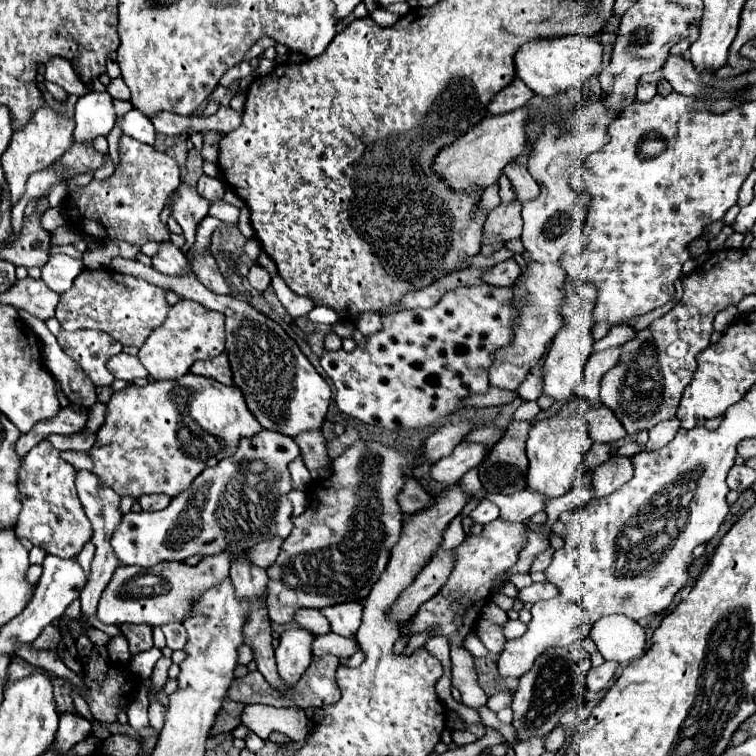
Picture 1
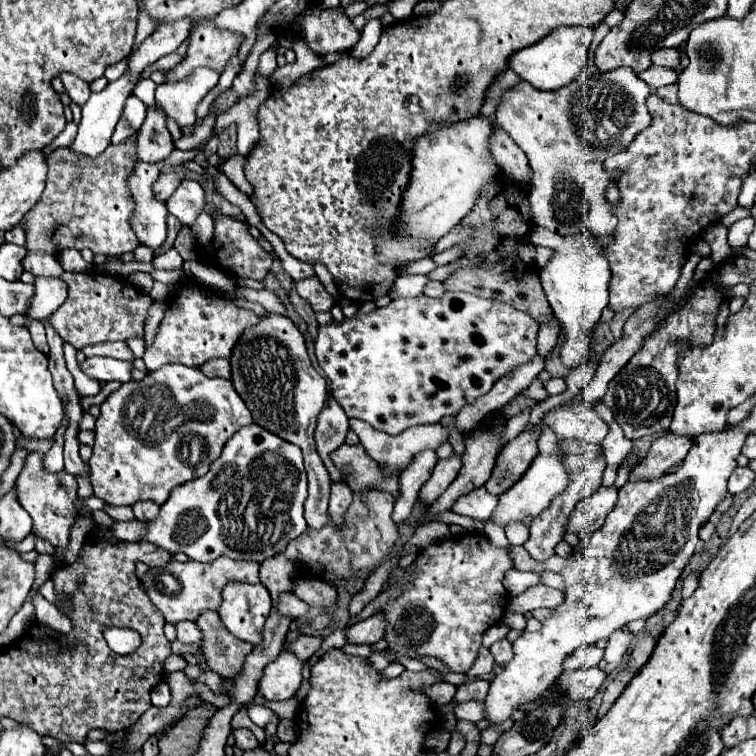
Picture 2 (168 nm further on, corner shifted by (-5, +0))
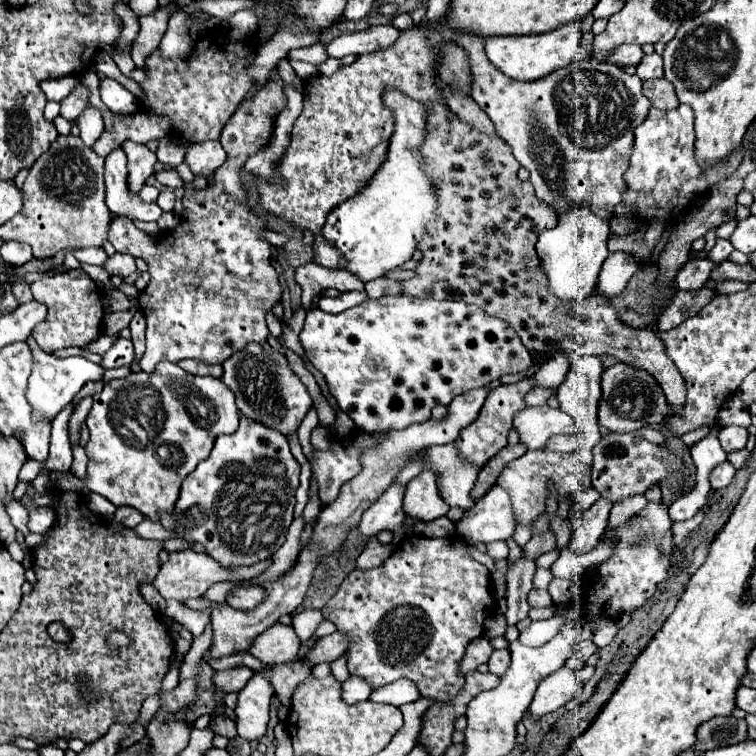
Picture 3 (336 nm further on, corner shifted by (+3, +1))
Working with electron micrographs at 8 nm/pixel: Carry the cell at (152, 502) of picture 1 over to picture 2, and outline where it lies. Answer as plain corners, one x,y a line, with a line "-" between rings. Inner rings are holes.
140,501
140,503
132,505
132,509
134,509
134,517
138,521
150,521
150,519
156,519
158,517
160,505
154,503
154,501

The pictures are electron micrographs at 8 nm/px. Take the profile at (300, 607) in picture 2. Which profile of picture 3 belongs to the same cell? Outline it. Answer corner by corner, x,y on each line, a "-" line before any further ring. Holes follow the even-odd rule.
246,586
246,588
234,588
226,602
236,610
252,610
264,600
264,590
260,586

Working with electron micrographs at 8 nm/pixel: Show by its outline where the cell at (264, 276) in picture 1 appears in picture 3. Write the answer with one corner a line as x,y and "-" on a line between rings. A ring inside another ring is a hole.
268,80
252,98
244,100
222,130
220,144
226,150
226,162
216,170
214,182
202,190
186,188
184,192
184,212
180,224
174,230
150,236
138,230
130,218
114,218
110,224
108,240
118,254
130,254
142,258
148,264
152,276
144,292
140,292
140,310
146,318
146,352
140,358
140,368
152,372
162,360
180,362
184,358
196,358
206,364
222,364
234,352
246,348
250,342
268,342
266,312
272,310
282,296
282,286
278,282
278,272
272,268
272,246
264,240
266,220
254,214
248,204
248,194
244,190
242,168
244,162
262,150
274,130
276,114
286,106
284,88

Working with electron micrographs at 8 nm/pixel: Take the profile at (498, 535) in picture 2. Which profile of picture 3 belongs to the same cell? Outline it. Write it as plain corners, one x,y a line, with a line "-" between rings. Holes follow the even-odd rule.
506,542
488,544
488,546
486,546
486,554
488,554
492,560
502,560
502,558
508,556
508,546
506,546

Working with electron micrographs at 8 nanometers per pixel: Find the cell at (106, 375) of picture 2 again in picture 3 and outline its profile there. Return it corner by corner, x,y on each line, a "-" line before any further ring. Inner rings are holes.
34,336
28,338
28,346
32,350
32,360
34,360
34,368
30,374
30,382
28,382
28,402
32,406
34,412
34,420
54,420
60,410
64,406
68,406
74,396
80,392
80,388
88,382
88,380
100,380
104,376
104,368
82,358
82,356
70,356
70,358
56,358
54,354
42,352
42,348
38,348

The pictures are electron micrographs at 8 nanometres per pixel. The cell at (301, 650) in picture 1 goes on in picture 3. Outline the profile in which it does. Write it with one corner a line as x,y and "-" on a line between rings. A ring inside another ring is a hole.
254,674
248,684
238,694
236,714
236,732
240,738
252,742
266,734
268,726
268,708
270,698
274,696
274,686
262,674

